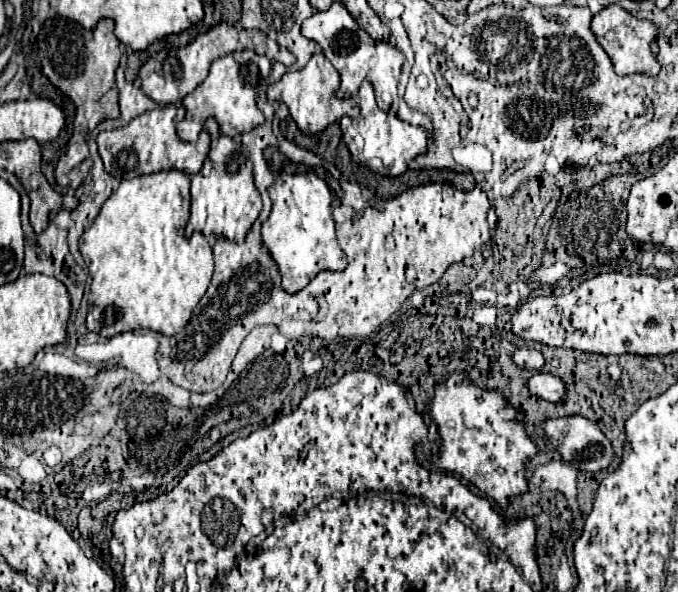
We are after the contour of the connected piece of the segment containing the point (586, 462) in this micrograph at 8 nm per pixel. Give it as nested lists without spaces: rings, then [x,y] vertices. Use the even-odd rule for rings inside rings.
[[[573,414],[573,416],[563,416],[563,418],[547,418],[541,426],[543,426],[545,436],[551,442],[551,446],[571,466],[575,466],[583,472],[597,472],[611,464],[611,458],[613,458],[611,442],[605,438],[605,434],[599,430],[599,426],[595,422]]]

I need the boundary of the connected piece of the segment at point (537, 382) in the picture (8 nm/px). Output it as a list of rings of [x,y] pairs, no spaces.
[[[537,372],[527,380],[527,388],[531,394],[549,400],[549,402],[561,402],[565,396],[565,386],[563,382],[553,376],[553,374],[545,374],[545,372]]]

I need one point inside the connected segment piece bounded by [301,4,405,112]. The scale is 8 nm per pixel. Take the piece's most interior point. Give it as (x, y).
(356, 56)

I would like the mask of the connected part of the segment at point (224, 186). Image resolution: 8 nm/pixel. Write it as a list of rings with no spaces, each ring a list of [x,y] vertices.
[[[213,118],[205,122],[205,130],[211,136],[211,152],[203,168],[191,176],[191,218],[185,234],[191,236],[193,232],[201,232],[205,238],[211,238],[213,234],[215,238],[227,238],[241,244],[263,208],[261,196],[253,184],[253,164],[247,148],[221,134],[219,124]]]

